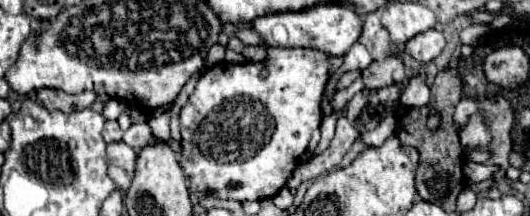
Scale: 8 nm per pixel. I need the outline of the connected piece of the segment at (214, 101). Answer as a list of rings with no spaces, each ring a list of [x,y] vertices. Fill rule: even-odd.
[[[267,48],[267,62],[245,62],[245,64],[229,64],[229,62],[221,62],[211,66],[197,82],[193,94],[189,96],[187,104],[181,108],[179,112],[179,128],[181,128],[181,158],[179,164],[187,176],[187,186],[189,192],[197,194],[197,196],[211,196],[217,200],[265,200],[265,198],[273,198],[291,178],[293,170],[299,164],[301,154],[305,154],[311,134],[315,128],[319,128],[321,124],[321,96],[325,92],[325,84],[329,80],[329,56],[325,56],[319,50],[311,50],[311,48]],[[261,70],[267,70],[267,76],[261,76]],[[229,182],[237,182],[237,188],[227,188]]]

